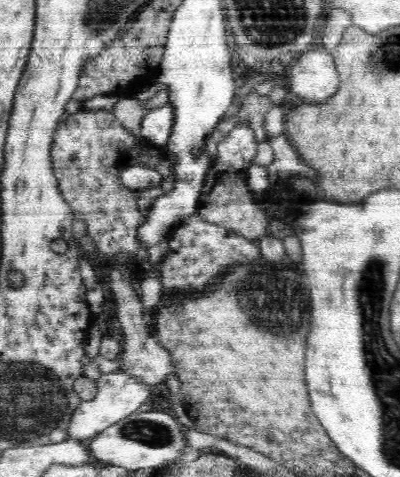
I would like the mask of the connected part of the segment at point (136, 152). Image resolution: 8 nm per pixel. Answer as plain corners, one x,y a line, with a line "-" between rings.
80,110
76,114
65,116
58,125
54,140
51,146
51,165
56,177
61,195
70,205
75,218
84,220
87,224
87,233
95,243
96,252
89,255
91,258
109,260
108,256
116,253
132,253
141,267
148,264
148,249
142,247
142,243
137,239
137,230
145,216
138,211
139,190
130,190
121,186
117,176
129,166
142,165
164,169
166,160
165,151
162,148
146,144
141,137
130,134
118,119
108,111

